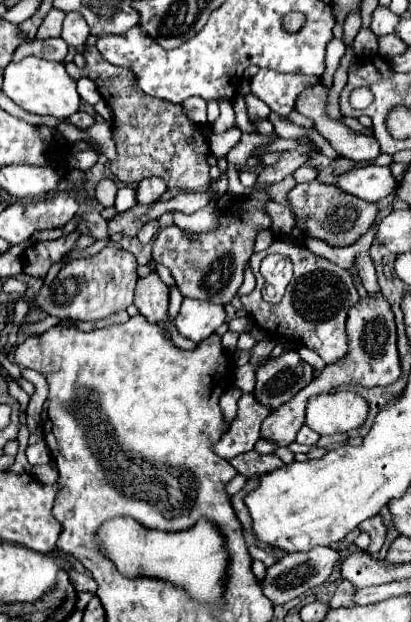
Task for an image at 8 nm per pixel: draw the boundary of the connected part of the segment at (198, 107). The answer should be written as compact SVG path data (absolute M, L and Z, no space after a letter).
M191 97L191 99L185 99L181 103L185 115L189 115L189 119L197 125L197 127L203 127L207 123L207 103L203 99L197 99L197 97Z

